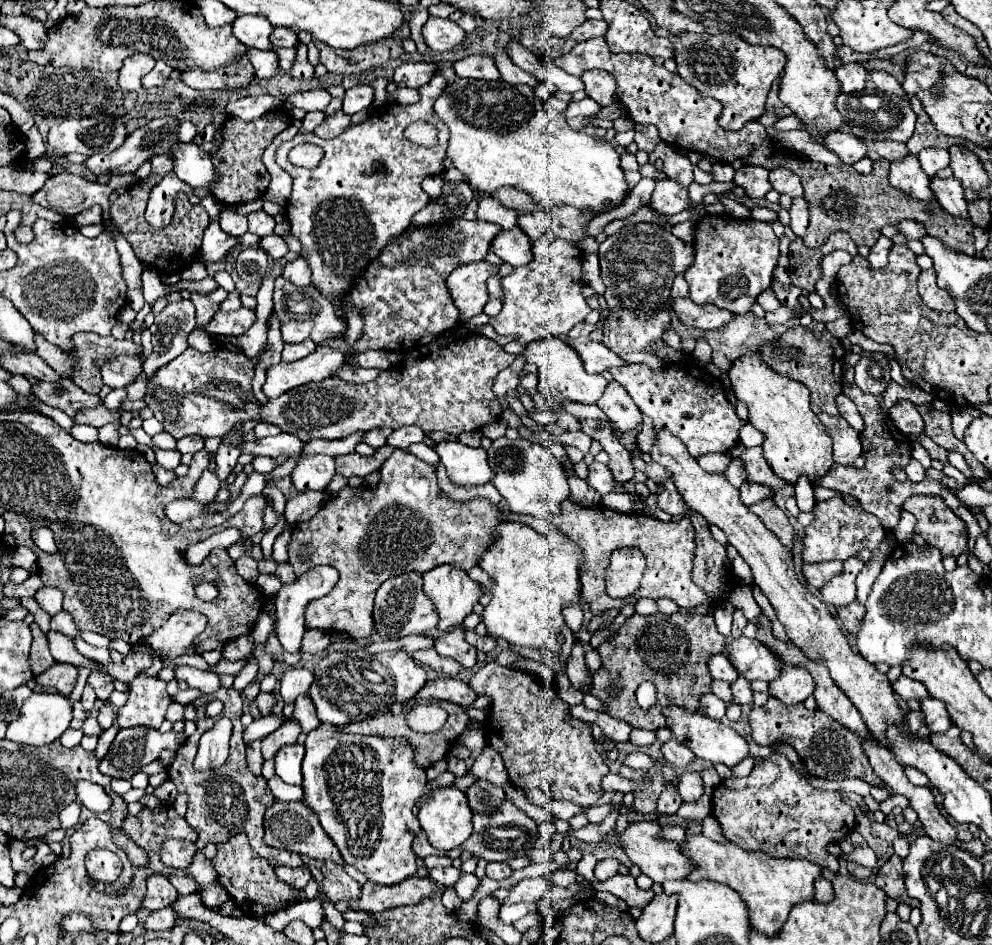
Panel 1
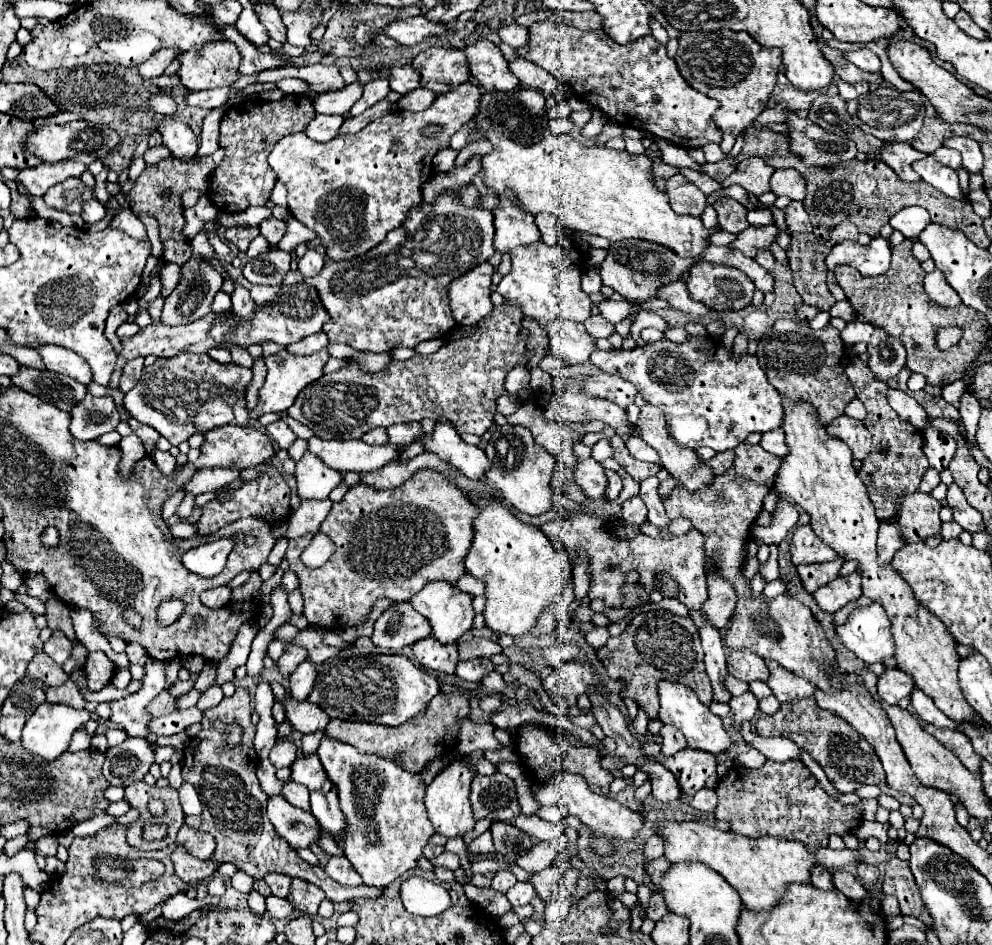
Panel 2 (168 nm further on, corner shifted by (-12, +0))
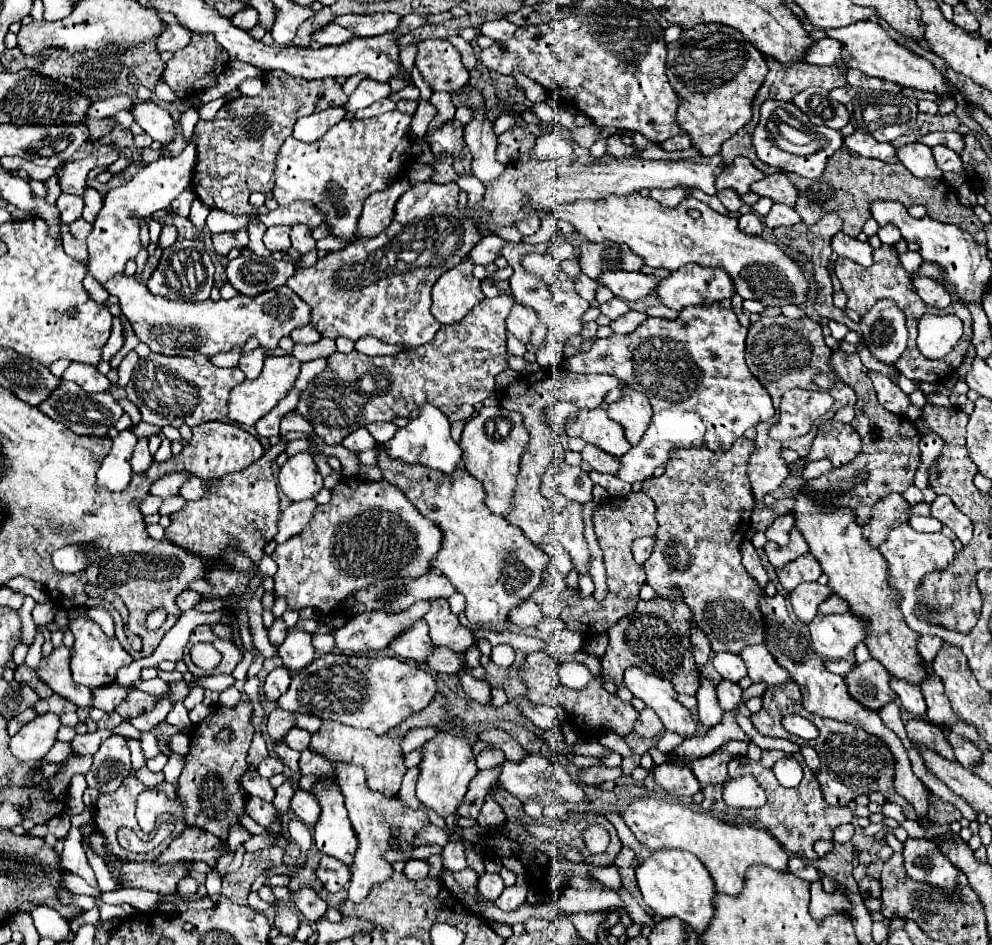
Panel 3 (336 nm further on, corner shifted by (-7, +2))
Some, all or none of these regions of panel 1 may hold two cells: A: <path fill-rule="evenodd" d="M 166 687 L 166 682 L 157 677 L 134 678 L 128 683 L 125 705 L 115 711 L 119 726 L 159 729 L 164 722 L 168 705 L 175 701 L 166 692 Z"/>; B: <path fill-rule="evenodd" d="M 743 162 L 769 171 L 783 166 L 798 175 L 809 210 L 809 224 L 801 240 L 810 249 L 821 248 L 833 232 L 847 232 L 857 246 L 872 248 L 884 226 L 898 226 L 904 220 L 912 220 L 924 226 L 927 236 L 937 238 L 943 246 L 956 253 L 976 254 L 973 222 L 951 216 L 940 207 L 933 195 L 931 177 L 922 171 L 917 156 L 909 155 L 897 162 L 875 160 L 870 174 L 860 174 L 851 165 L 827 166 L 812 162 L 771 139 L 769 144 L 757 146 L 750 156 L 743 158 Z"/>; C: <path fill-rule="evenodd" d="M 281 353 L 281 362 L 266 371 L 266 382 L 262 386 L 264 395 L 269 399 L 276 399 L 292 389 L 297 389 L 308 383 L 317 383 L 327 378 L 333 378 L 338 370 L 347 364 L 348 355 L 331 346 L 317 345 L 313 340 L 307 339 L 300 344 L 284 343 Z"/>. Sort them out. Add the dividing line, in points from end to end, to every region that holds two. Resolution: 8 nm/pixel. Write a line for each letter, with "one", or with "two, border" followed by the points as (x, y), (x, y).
A: one
B: two, border (891, 162), (889, 164), (888, 179), (894, 186), (914, 199), (924, 200), (939, 207)
C: two, border (317, 345), (310, 353), (299, 360), (281, 362)

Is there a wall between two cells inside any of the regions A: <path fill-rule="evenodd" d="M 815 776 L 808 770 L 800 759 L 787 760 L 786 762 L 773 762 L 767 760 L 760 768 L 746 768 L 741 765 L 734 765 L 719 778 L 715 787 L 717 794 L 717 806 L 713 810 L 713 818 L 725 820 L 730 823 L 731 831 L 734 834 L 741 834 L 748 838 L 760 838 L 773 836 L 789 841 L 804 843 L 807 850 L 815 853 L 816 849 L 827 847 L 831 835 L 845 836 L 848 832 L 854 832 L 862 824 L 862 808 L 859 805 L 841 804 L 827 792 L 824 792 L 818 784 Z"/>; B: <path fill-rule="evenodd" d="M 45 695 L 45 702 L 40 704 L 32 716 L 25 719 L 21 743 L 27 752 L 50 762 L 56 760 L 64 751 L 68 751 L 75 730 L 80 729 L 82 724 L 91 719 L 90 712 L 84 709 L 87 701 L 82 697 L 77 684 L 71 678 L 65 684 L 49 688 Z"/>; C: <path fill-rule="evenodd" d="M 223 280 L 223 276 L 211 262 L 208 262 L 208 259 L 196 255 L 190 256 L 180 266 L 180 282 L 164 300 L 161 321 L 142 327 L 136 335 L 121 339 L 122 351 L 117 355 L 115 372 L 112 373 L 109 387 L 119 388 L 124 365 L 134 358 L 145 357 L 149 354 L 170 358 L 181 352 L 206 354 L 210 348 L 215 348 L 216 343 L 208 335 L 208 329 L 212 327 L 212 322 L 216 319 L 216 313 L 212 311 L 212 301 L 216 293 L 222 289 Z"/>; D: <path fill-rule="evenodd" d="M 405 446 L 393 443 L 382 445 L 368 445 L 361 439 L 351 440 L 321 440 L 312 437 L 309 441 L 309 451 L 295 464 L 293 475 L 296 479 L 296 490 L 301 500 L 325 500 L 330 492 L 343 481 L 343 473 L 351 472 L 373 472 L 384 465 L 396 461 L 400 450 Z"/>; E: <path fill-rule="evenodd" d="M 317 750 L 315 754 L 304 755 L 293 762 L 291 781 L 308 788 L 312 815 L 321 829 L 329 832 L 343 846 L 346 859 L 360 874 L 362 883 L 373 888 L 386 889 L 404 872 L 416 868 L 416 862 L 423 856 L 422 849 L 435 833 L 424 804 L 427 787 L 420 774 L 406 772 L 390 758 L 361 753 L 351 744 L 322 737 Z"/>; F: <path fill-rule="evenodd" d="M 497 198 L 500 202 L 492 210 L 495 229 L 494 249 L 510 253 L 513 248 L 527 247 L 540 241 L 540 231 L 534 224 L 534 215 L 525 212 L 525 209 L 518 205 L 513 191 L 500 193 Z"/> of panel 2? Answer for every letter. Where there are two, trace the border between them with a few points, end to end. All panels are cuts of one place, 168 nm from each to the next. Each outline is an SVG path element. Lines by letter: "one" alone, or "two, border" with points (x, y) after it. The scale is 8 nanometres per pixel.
A: one
B: two, border (45, 702), (67, 704), (83, 709)
C: two, border (212, 312), (210, 311), (185, 324), (168, 324), (163, 323), (161, 320)
D: two, border (308, 451), (315, 453), (327, 465), (342, 474)
E: two, border (315, 753), (325, 774), (336, 788), (339, 806), (346, 821), (342, 832), (342, 845)
F: one

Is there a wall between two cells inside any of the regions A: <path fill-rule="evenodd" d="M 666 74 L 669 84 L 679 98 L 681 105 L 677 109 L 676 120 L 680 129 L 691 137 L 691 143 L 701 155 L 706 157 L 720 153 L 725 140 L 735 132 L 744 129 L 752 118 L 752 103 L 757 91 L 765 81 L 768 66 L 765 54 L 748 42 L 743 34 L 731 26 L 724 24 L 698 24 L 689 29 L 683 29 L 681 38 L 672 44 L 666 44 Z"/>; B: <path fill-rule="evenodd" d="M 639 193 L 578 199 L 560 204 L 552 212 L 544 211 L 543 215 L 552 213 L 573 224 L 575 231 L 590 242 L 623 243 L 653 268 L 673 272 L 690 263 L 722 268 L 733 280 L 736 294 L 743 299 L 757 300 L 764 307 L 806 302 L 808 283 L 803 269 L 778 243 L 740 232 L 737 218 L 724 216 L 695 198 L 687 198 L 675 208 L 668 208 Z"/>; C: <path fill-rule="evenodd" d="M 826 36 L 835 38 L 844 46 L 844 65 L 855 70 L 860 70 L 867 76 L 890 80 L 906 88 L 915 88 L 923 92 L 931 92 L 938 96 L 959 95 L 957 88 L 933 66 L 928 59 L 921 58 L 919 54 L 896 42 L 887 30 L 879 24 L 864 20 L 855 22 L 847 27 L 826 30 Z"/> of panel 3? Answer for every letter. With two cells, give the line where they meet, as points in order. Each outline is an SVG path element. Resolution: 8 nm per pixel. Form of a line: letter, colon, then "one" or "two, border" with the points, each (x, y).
A: one
B: one
C: one

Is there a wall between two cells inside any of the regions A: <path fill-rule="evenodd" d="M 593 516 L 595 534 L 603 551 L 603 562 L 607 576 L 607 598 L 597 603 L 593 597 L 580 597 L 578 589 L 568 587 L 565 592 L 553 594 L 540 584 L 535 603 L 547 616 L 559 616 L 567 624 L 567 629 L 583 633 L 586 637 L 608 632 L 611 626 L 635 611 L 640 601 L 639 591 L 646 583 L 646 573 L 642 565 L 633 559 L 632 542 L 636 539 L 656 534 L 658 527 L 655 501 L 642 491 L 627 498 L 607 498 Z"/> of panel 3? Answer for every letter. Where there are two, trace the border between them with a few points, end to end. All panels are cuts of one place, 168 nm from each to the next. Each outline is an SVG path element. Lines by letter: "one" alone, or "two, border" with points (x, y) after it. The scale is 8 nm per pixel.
A: one

